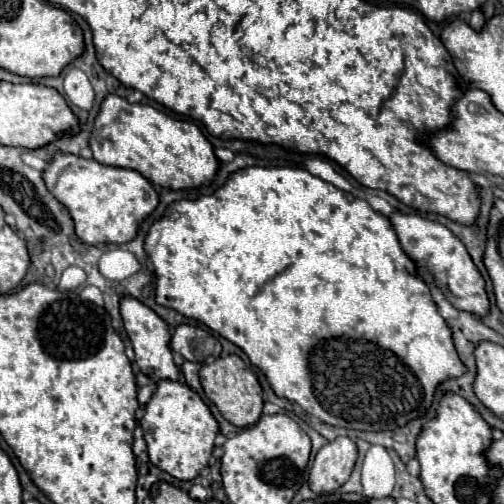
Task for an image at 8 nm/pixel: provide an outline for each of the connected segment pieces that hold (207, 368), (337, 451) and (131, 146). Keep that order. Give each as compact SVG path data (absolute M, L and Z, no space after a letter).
M235 354L225 356L225 358L215 358L211 364L203 364L201 372L201 386L207 394L207 398L219 408L219 412L229 420L233 426L247 428L255 424L261 416L263 408L263 398L261 398L261 384L255 376L255 372Z
M339 436L333 442L327 442L315 456L315 462L309 470L309 486L313 492L333 492L343 486L357 460L357 446L351 438Z
M107 94L101 102L89 148L97 162L137 170L149 182L171 190L197 188L211 182L219 166L211 142L201 134L197 124L167 116L147 104L129 104L117 94Z

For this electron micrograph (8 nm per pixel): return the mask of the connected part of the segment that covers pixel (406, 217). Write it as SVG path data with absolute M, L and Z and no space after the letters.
M391 212L389 220L399 236L401 248L415 262L415 274L421 280L433 282L457 310L465 310L479 316L489 314L489 298L485 292L485 280L477 272L463 242L449 228L433 220L427 220L415 214L401 214L401 212Z

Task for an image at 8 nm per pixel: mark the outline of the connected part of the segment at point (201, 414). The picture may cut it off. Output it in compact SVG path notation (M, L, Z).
M175 380L157 382L151 400L145 404L141 428L147 442L149 460L177 480L193 480L199 470L207 466L215 446L213 440L219 434L217 420L199 394L195 394L187 384Z

